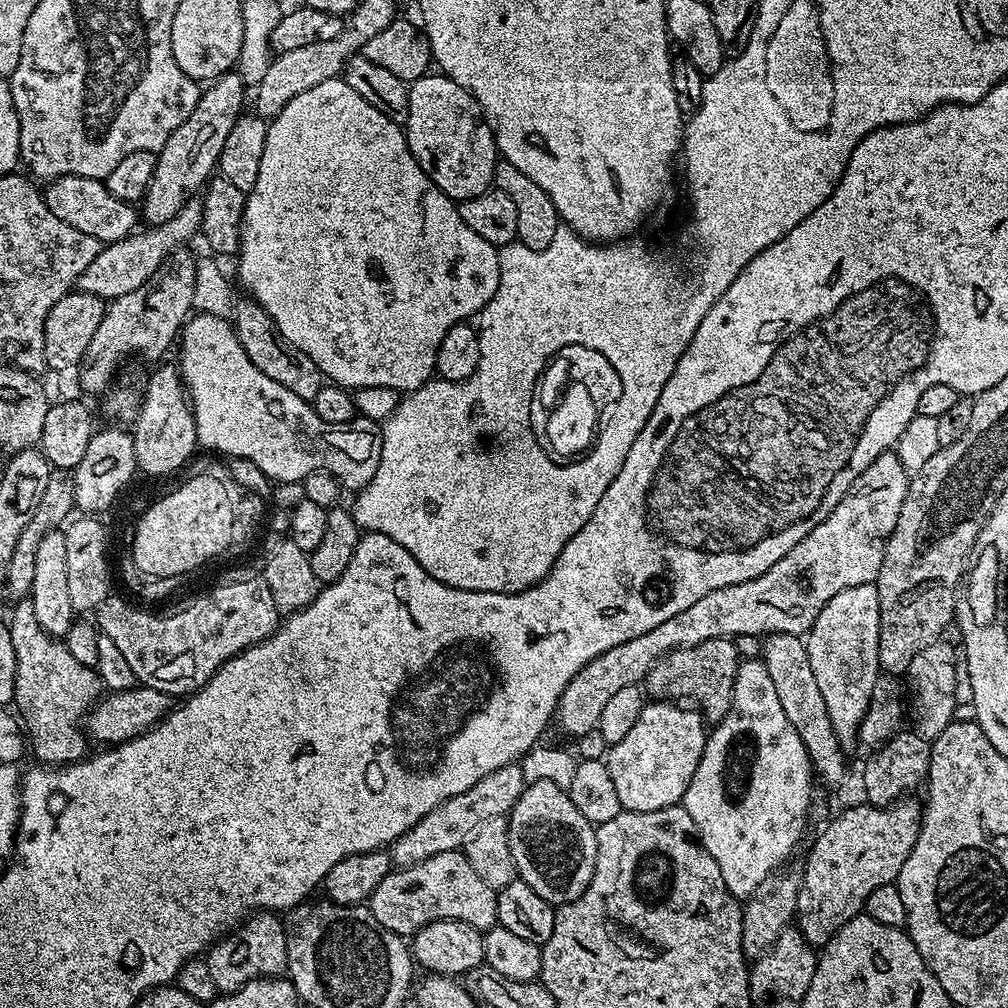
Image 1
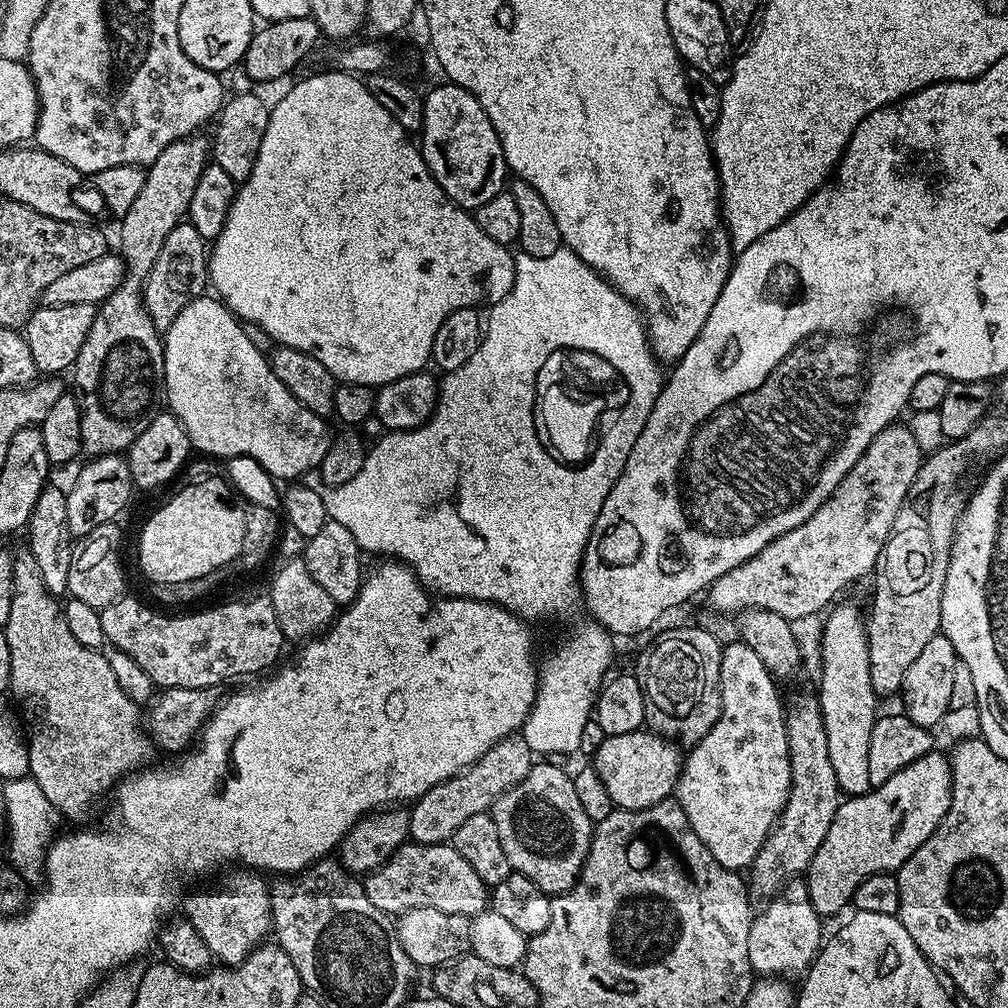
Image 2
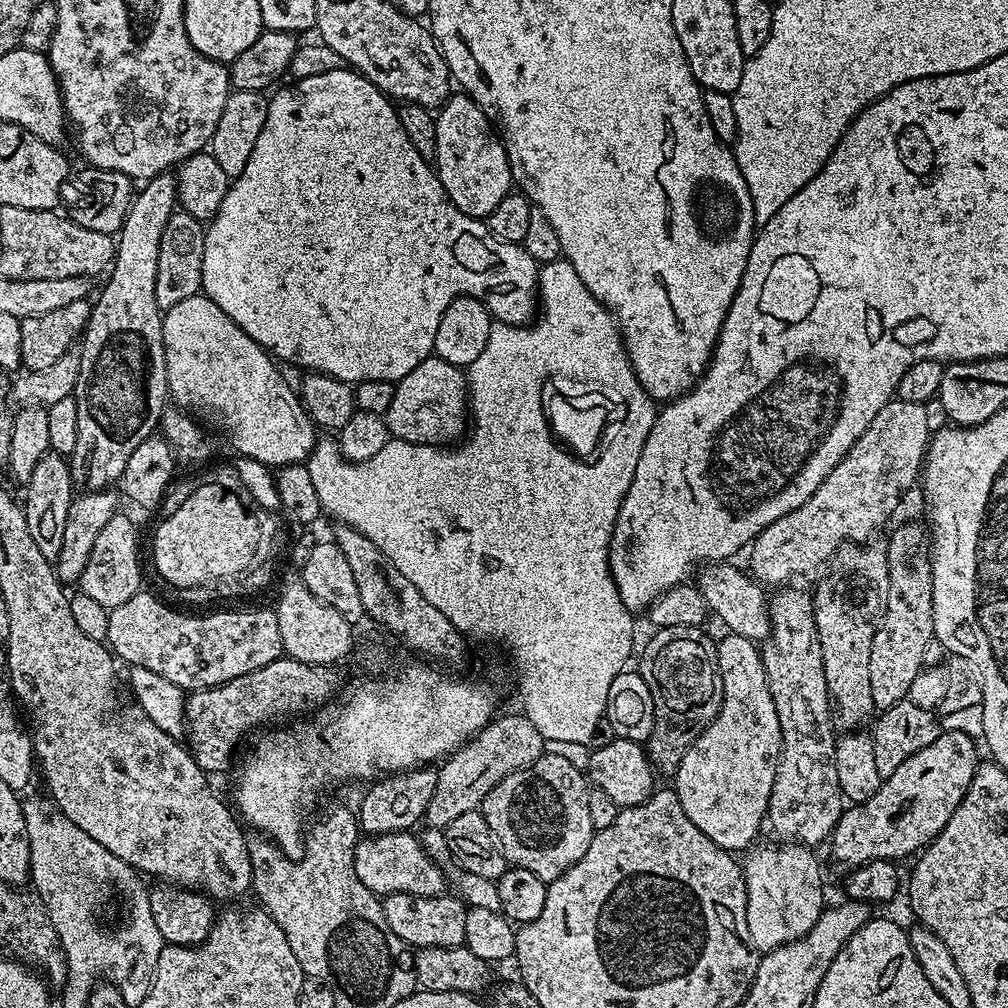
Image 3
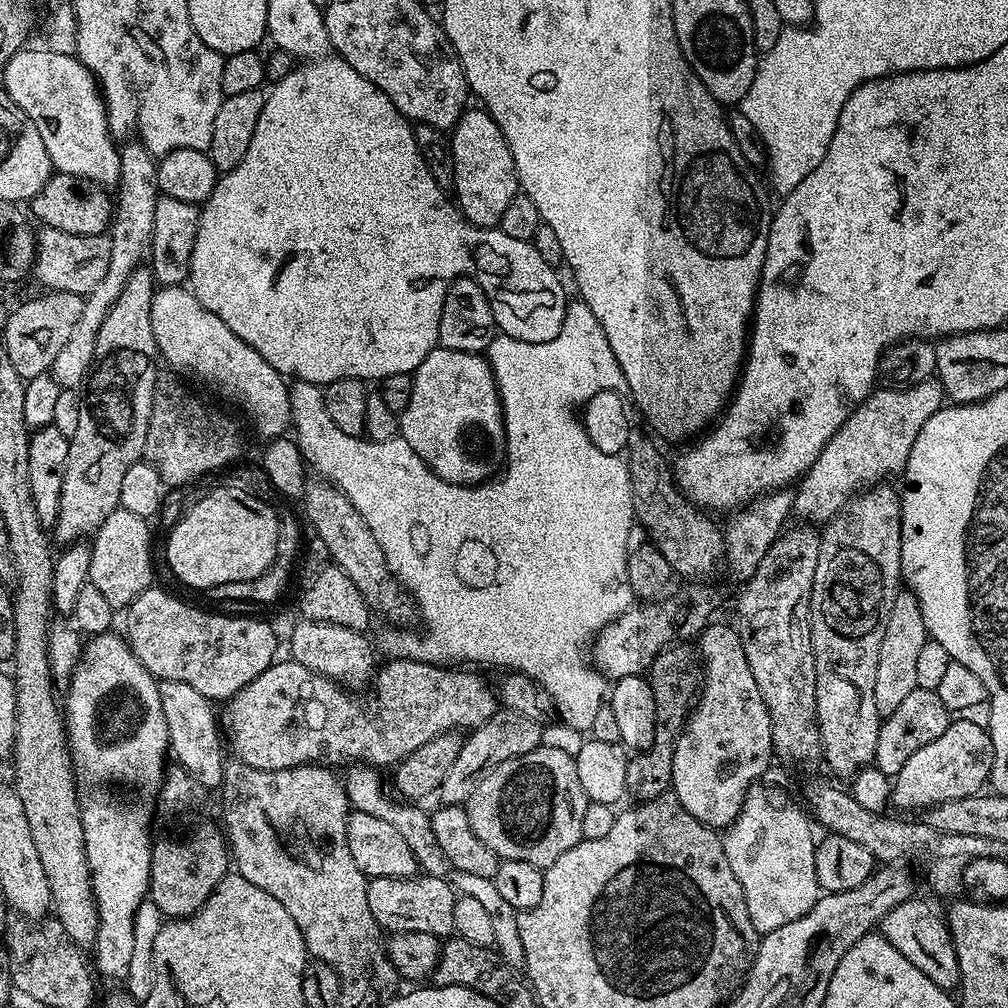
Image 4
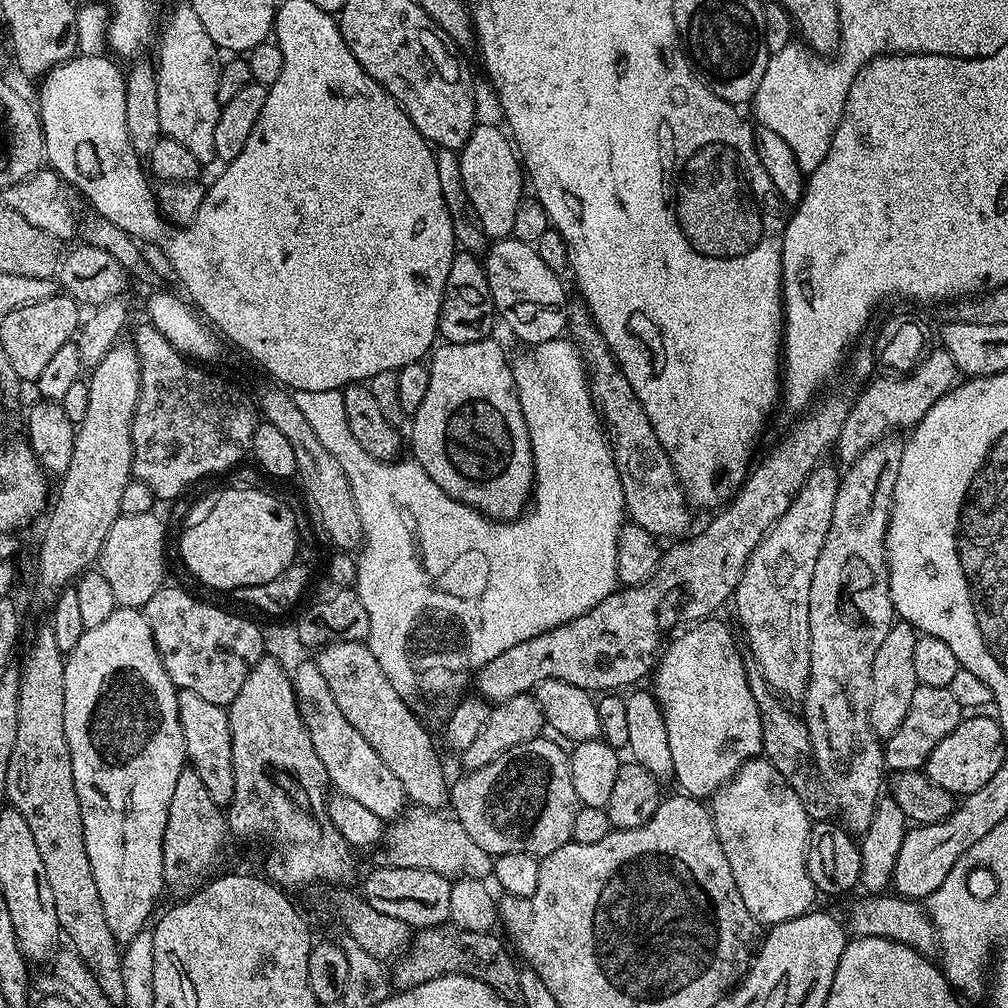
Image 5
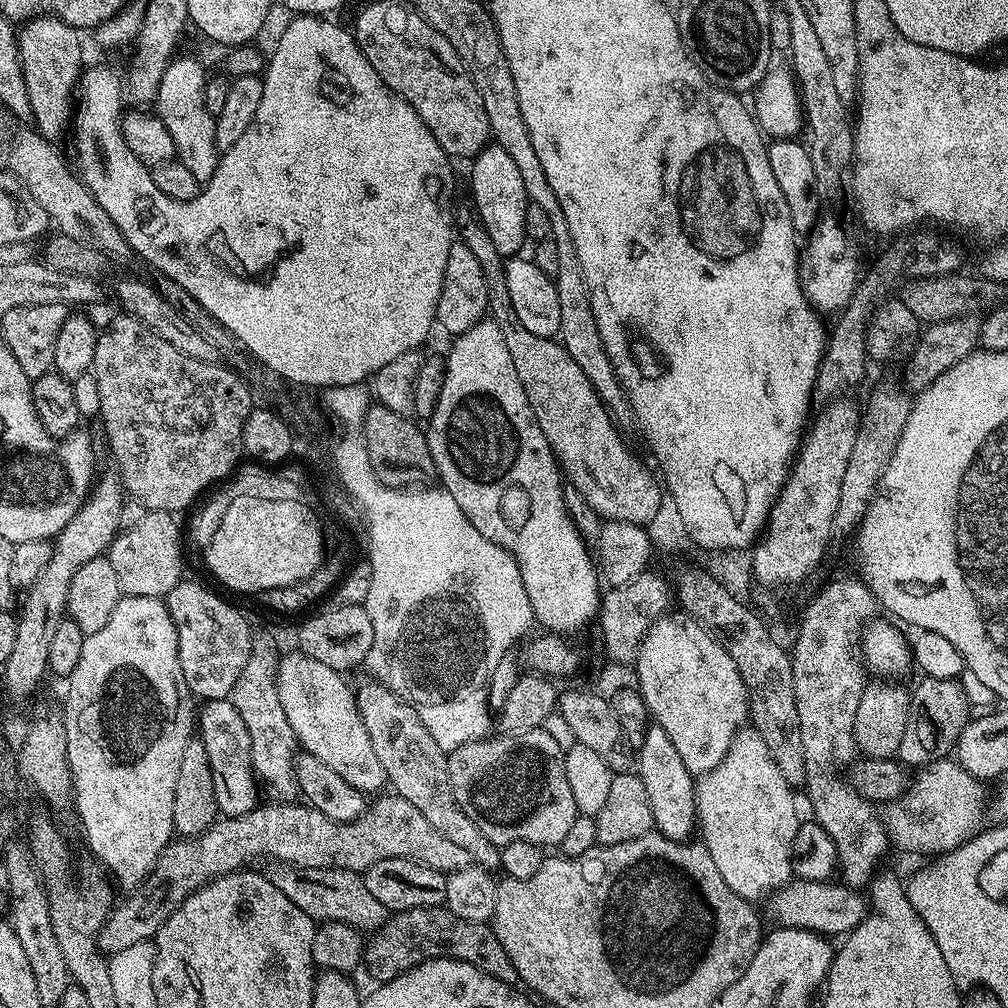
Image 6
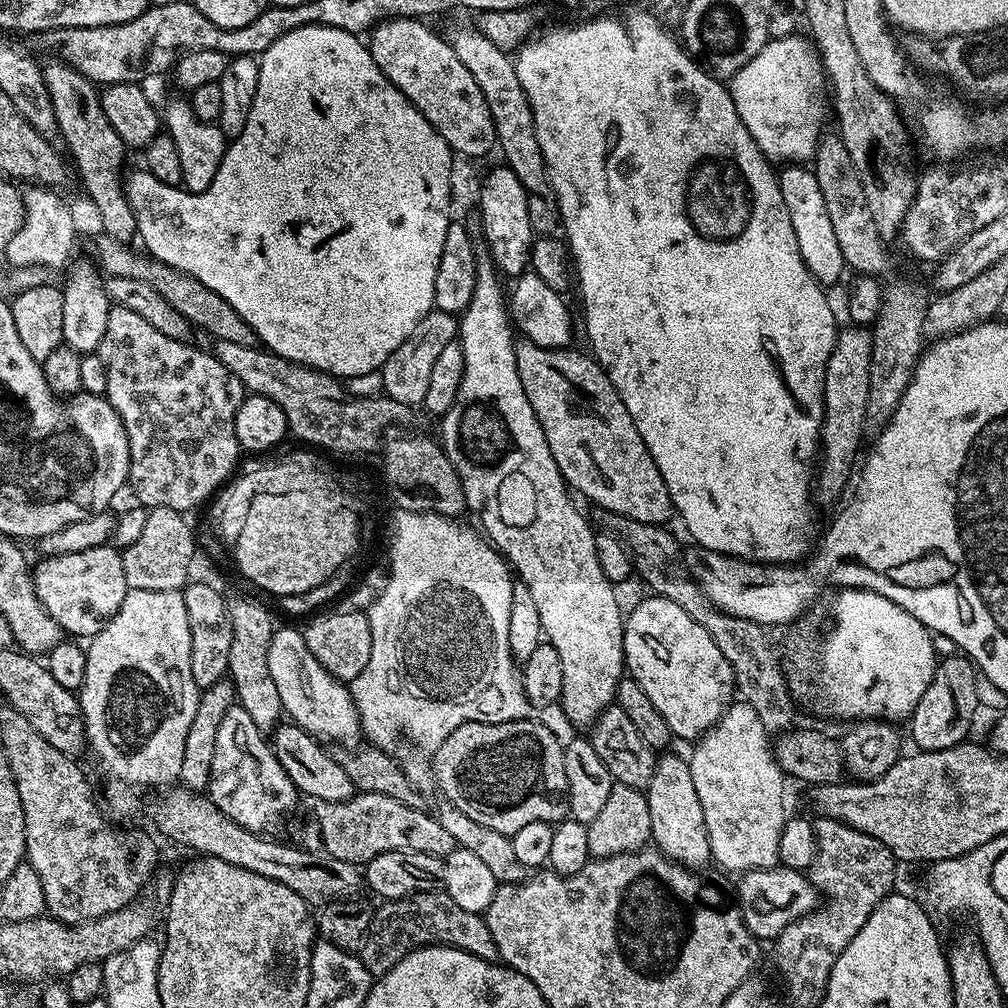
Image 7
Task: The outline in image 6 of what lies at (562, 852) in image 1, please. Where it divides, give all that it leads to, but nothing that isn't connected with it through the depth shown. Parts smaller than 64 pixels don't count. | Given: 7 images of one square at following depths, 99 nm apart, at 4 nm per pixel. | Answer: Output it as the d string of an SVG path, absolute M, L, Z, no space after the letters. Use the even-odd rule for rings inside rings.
M544 731L495 734L489 740L473 738L448 756L448 777L457 806L486 838L490 838L490 842L498 846L518 842L558 846L562 838L566 838L570 826L574 826L578 813L574 794L570 794L570 782L566 782L565 749L557 737L555 740Z

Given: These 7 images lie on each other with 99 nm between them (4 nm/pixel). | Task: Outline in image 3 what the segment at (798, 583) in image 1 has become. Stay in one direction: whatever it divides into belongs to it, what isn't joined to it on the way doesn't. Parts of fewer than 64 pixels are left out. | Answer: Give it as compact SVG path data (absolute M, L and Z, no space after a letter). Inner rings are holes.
M893 399L882 410L878 410L878 415L870 426L850 446L848 453L826 474L826 482L798 506L798 510L790 510L778 522L770 522L766 530L762 530L752 541L750 553L752 552L752 568L750 572L761 585L776 584L784 586L795 576L808 576L815 568L823 569L836 555L836 551L842 545L849 542L868 542L872 536L892 515L896 512L896 507L900 504L900 499L911 490L917 487L922 476L922 469L926 459L926 453L930 443L930 433L926 426L926 410L923 404L918 402L906 402L905 400Z

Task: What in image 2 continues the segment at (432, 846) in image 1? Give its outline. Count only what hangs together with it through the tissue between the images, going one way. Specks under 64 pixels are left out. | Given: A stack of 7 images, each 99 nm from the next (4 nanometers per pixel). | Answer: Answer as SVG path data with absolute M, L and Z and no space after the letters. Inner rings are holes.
M523 735L506 737L486 754L482 754L482 758L478 758L478 762L470 765L465 772L434 786L411 805L408 812L409 837L417 844L443 844L451 841L454 830L458 830L466 818L488 812L498 797L506 794L506 790L518 786L518 782L530 774L533 763L534 754L530 746L526 746Z

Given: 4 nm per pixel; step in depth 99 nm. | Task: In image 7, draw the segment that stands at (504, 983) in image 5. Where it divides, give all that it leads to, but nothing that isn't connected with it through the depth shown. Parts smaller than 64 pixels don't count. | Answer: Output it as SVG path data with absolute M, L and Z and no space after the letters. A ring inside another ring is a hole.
M443 890L415 892L397 900L383 901L379 906L381 908L377 907L372 913L368 932L358 949L358 957L373 978L386 975L399 960L406 958L406 954L410 954L415 948L424 948L428 944L448 944L452 948L466 950L483 960L493 962L500 960L498 946L494 946L494 937L490 934L490 926L486 926L483 915L470 910L462 910L462 906L458 906L458 902L454 902L454 898L450 898Z

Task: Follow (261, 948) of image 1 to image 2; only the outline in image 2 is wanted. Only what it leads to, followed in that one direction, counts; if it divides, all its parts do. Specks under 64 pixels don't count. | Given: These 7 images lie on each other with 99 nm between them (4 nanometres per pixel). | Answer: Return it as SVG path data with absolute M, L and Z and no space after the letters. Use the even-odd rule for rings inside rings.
M236 870L221 888L196 892L182 904L183 915L191 922L202 942L210 950L213 961L235 966L269 939L272 932L272 894L263 875L248 870Z

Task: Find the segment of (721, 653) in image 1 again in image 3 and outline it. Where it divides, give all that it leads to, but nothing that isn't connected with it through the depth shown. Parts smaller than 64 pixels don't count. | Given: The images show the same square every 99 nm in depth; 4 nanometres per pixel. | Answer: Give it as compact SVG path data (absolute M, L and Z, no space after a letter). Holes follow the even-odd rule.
M676 625L653 631L640 656L640 677L650 686L654 698L654 730L646 741L648 761L657 773L675 777L686 750L714 722L724 700L722 678L716 661L717 641L704 633L703 627Z

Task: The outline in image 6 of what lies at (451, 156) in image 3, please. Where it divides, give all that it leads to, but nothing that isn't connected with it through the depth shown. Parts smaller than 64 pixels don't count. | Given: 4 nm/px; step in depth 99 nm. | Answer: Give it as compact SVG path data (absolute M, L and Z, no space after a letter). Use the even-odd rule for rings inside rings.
M495 142L489 143L476 153L472 164L472 198L470 204L481 225L489 235L490 242L494 244L500 255L504 258L512 258L526 240L526 228L524 232L524 219L530 211L530 203L523 189L522 178L512 158L506 150Z

